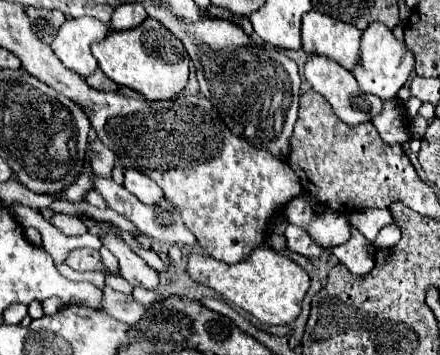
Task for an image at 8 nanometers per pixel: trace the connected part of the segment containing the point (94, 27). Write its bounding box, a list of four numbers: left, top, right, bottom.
[51,16,109,78]

